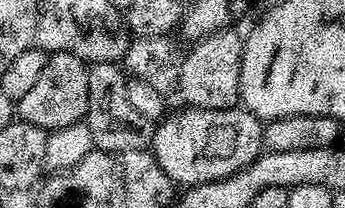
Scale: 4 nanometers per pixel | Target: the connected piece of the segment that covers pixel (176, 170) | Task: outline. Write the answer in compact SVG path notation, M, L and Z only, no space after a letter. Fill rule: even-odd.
M197 107L184 109L181 115L169 114L159 120L155 128L151 152L156 156L158 165L171 179L173 184L184 183L185 188L197 187L199 183L218 182L220 179L229 178L239 171L250 166L262 154L264 147L264 129L261 120L257 119L247 109L233 109L230 111L207 111Z

